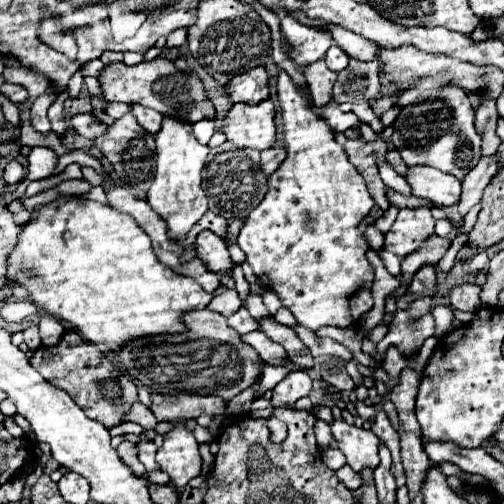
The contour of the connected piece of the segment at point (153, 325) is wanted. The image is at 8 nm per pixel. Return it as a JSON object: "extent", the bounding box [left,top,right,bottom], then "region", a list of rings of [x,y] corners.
{"extent":[8,195,227,347],"region":[[[58,195],[54,201],[32,211],[30,221],[20,227],[14,251],[8,255],[8,271],[14,283],[30,287],[30,301],[38,309],[60,319],[64,325],[74,327],[86,341],[110,343],[112,347],[122,347],[134,337],[182,333],[184,323],[180,317],[184,311],[204,309],[212,297],[227,290],[221,285],[213,295],[206,293],[190,277],[164,267],[154,255],[148,235],[130,215],[76,195]]]}

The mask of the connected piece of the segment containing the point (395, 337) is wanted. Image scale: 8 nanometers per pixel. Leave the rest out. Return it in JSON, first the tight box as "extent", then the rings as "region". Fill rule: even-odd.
{"extent":[376,310,434,355],"region":[[[405,310],[397,311],[403,312],[395,312],[387,334],[376,345],[376,349],[379,353],[384,353],[388,347],[395,345],[401,355],[410,355],[420,350],[426,337],[434,335],[434,319],[430,313],[426,313],[414,320]]]}

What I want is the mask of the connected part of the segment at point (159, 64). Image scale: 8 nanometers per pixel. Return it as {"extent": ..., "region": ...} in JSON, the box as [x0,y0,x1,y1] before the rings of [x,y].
{"extent":[100,57,214,123],"region":[[[156,57],[152,61],[142,61],[138,65],[110,63],[100,71],[100,89],[106,101],[122,101],[122,103],[140,103],[144,107],[152,107],[162,115],[174,115],[182,121],[194,123],[204,117],[214,117],[214,105],[206,97],[202,81],[196,75],[186,75],[174,67],[172,61]]]}

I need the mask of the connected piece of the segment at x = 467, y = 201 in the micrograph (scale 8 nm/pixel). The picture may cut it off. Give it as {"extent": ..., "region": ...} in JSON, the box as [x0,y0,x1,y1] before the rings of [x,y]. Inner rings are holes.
{"extent":[458,155,498,215],"region":[[[490,155],[490,157],[480,157],[478,165],[466,175],[466,179],[462,181],[462,197],[458,203],[458,211],[460,215],[466,215],[476,203],[480,203],[482,199],[482,191],[484,187],[490,183],[490,179],[496,175],[498,171],[498,155]]]}

